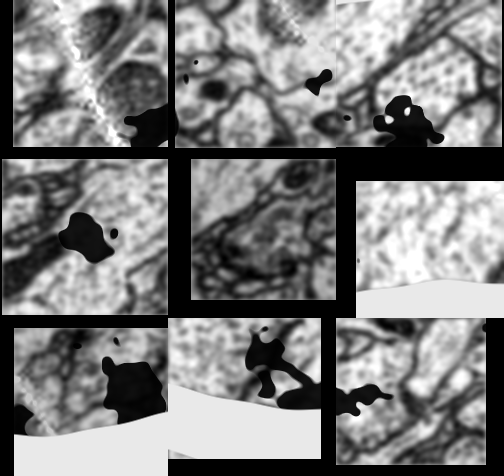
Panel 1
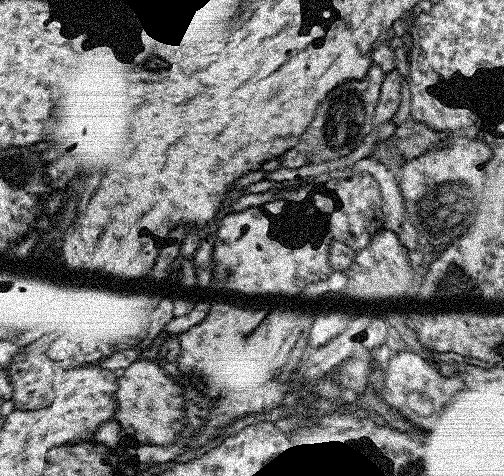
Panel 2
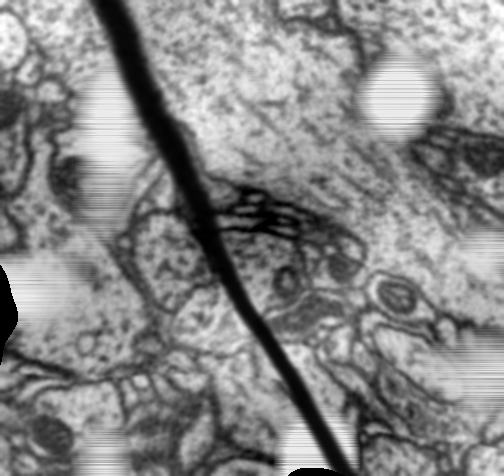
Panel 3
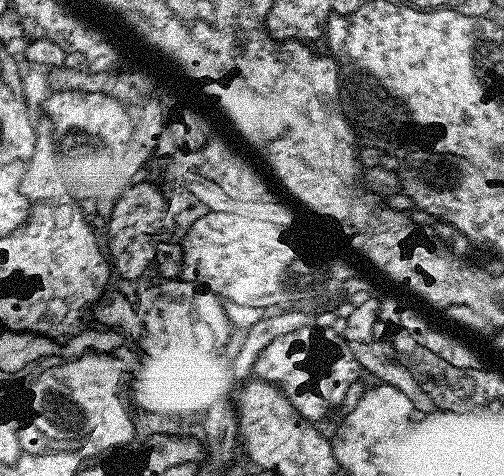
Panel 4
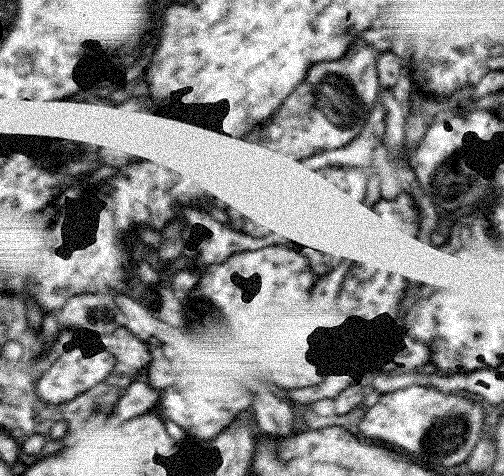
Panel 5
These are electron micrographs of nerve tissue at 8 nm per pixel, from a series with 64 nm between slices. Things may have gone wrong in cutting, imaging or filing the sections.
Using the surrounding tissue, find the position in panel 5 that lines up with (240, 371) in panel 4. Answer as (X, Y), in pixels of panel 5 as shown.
(260, 391)

